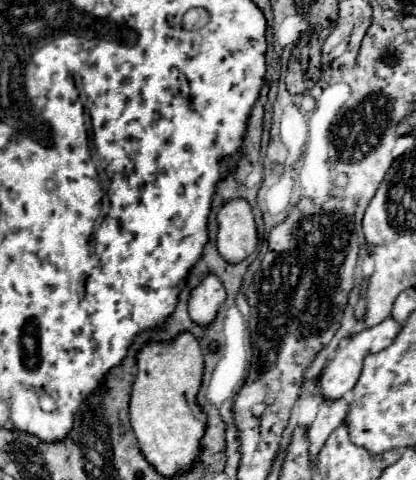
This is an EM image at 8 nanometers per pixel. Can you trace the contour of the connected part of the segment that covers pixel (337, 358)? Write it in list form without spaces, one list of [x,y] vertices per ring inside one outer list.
[[[386,318],[384,322],[368,328],[368,330],[362,330],[358,332],[356,336],[352,336],[350,340],[342,342],[340,348],[336,350],[334,358],[328,360],[328,364],[324,366],[322,374],[320,374],[320,380],[318,380],[318,388],[320,388],[320,396],[324,400],[338,400],[342,398],[346,392],[350,392],[354,388],[354,384],[358,382],[360,378],[360,372],[362,372],[362,364],[364,364],[364,358],[366,354],[372,354],[372,352],[380,352],[384,350],[386,346],[390,346],[396,338],[396,334],[400,332],[400,324],[392,318]]]

